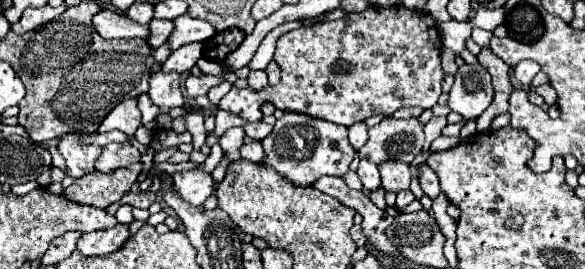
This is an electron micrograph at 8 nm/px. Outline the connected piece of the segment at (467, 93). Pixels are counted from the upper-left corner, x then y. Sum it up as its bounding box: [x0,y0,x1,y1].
[449,64,493,120]

